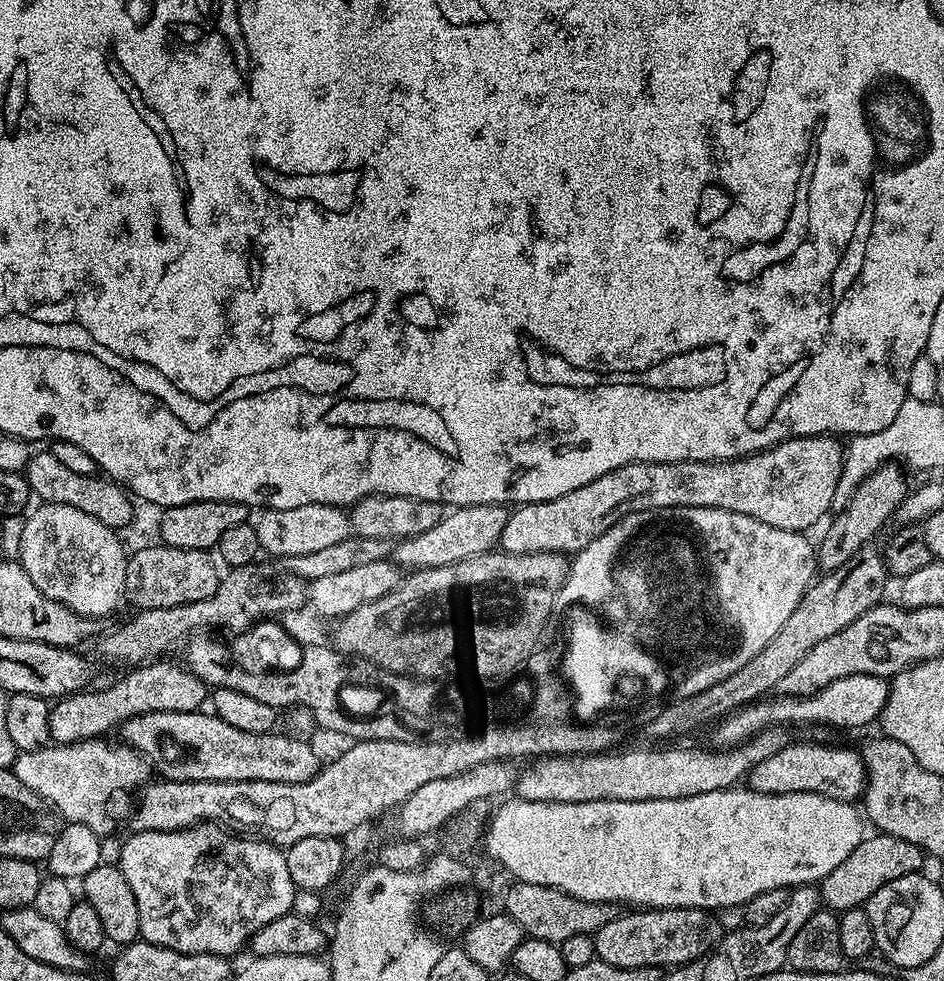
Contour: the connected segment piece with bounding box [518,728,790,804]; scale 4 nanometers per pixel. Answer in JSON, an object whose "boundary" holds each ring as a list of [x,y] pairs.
{"boundary":[[[767,728],[762,730],[754,738],[747,740],[745,744],[740,744],[736,748],[726,748],[723,750],[709,750],[704,748],[674,748],[678,746],[656,746],[653,752],[647,752],[644,748],[636,748],[633,752],[620,752],[621,750],[600,752],[594,756],[546,756],[536,758],[531,761],[532,768],[528,768],[518,776],[518,796],[519,799],[529,800],[530,802],[602,802],[603,800],[617,800],[618,802],[646,802],[647,800],[677,800],[678,798],[694,798],[698,794],[710,794],[711,792],[723,792],[726,788],[739,785],[747,777],[758,762],[766,762],[766,758],[771,758],[773,754],[778,754],[790,743],[788,728]]]}

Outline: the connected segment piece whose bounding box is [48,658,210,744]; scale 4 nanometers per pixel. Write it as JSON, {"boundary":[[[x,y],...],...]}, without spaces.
{"boundary":[[[160,658],[155,662],[144,662],[133,672],[125,674],[121,680],[116,680],[113,684],[108,684],[105,688],[93,687],[91,690],[81,690],[72,692],[68,696],[61,696],[49,707],[48,718],[50,728],[48,735],[56,744],[73,744],[79,740],[94,740],[108,734],[108,731],[119,729],[121,724],[125,724],[130,718],[150,714],[151,712],[198,712],[205,707],[210,696],[209,685],[202,682],[183,663],[175,664],[172,660]]]}

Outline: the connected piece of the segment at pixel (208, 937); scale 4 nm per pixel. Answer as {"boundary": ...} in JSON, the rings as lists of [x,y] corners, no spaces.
{"boundary":[[[215,822],[196,824],[192,828],[185,828],[183,832],[170,830],[150,830],[149,832],[132,832],[123,841],[121,858],[118,863],[119,870],[130,882],[130,890],[134,890],[134,902],[138,902],[138,926],[140,927],[139,939],[150,942],[154,946],[166,946],[170,950],[178,950],[182,954],[218,954],[229,958],[235,957],[235,952],[240,952],[249,947],[251,938],[266,922],[274,922],[274,918],[282,918],[292,911],[296,883],[290,878],[290,870],[286,867],[284,852],[275,844],[259,838],[249,838],[244,834],[233,834]]]}

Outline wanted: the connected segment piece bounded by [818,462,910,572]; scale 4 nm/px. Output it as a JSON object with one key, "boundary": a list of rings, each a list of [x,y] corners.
{"boundary":[[[889,462],[874,470],[854,490],[854,494],[846,502],[846,506],[839,509],[831,517],[832,525],[828,533],[818,540],[818,564],[824,572],[832,572],[838,566],[850,562],[854,554],[858,554],[880,532],[880,527],[889,519],[895,517],[898,506],[908,497],[910,483],[906,477],[905,469]]]}

